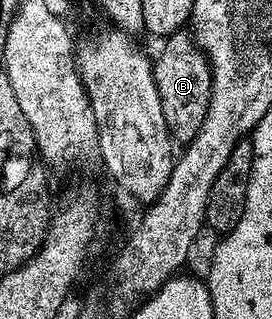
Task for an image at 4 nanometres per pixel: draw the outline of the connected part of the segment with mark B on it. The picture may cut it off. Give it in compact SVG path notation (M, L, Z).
M186 31L171 33L163 45L166 46L159 51L158 58L155 56L152 61L154 82L170 136L185 147L196 139L200 127L204 127L204 115L208 115L208 103L212 99L210 60Z

